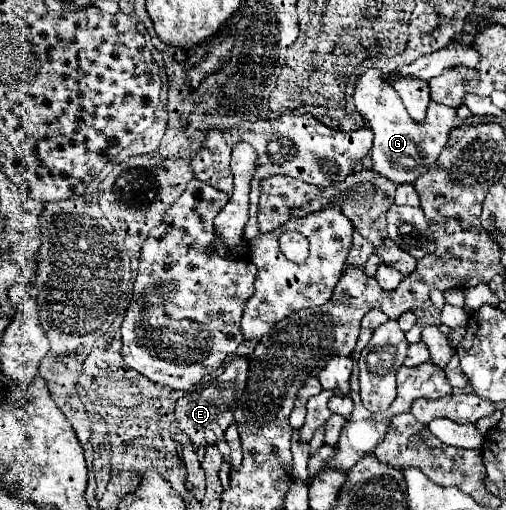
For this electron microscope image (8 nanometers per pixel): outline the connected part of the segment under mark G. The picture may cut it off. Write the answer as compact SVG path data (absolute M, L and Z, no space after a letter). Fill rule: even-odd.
M367 67L365 73L357 77L353 99L365 125L375 135L373 147L371 147L373 171L385 175L395 183L415 183L415 179L427 173L427 169L437 161L439 153L445 149L449 131L453 129L457 119L457 111L453 107L431 101L425 121L415 123L407 115L393 85L383 79L383 73L379 71L379 67Z

